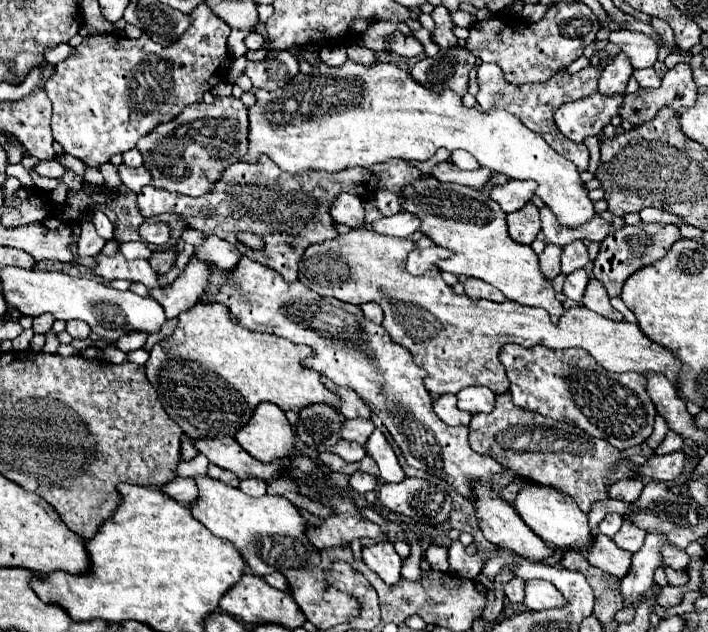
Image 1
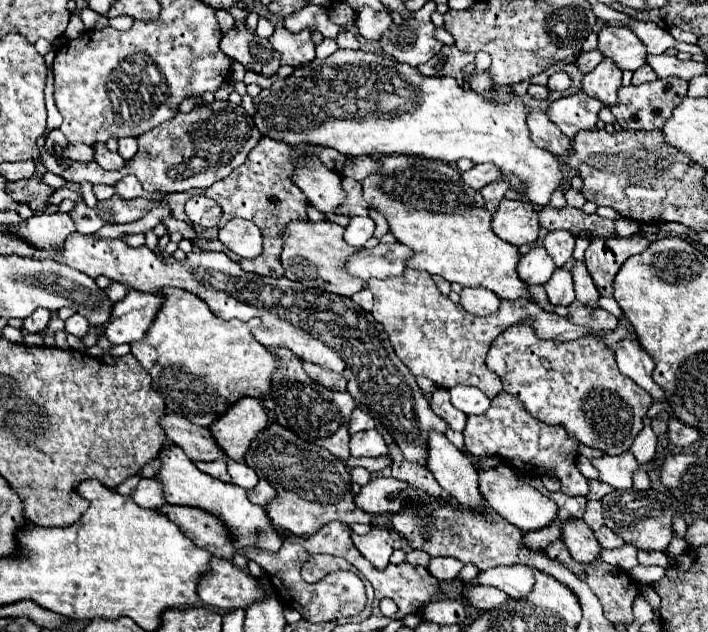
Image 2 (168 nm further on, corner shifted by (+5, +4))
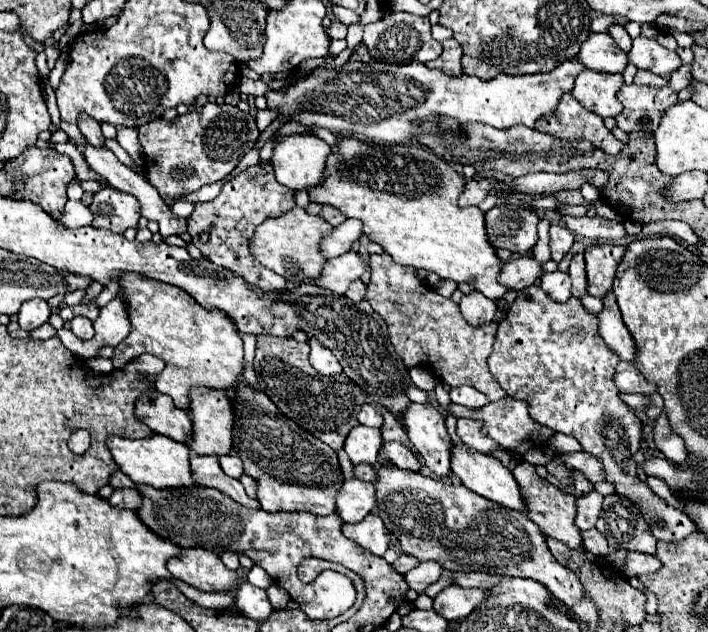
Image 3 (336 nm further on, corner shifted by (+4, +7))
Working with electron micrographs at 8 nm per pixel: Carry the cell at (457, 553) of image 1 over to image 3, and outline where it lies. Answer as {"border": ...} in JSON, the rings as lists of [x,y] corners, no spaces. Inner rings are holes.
{"border":[[[425,561],[425,563],[419,563],[413,571],[405,573],[405,581],[407,585],[417,591],[417,593],[423,593],[427,589],[427,585],[435,583],[439,577],[441,577],[441,571],[443,567],[439,563],[433,563],[433,561]]]}

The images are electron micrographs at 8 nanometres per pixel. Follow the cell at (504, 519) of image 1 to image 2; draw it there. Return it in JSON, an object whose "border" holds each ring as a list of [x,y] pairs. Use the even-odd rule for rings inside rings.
{"border":[[[436,430],[428,434],[426,468],[462,508],[482,510],[486,506],[478,492],[478,474],[472,460]]]}

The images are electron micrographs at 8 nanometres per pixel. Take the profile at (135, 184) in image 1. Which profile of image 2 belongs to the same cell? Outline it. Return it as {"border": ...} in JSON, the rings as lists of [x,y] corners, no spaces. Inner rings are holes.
{"border":[[[96,142],[92,148],[94,148],[94,162],[98,162],[104,170],[118,170],[126,164],[122,156],[118,152],[110,152],[104,142]]]}

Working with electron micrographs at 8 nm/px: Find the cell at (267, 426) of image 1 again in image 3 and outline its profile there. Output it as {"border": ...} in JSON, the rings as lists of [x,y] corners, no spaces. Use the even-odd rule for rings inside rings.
{"border":[[[195,387],[191,391],[191,409],[189,409],[191,421],[193,421],[193,443],[189,449],[193,449],[199,455],[227,455],[233,451],[233,403],[227,395],[227,391],[221,389],[207,389],[207,387]]]}

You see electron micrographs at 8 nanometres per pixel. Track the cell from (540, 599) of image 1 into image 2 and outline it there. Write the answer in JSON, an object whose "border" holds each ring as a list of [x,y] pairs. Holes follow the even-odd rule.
{"border":[[[496,566],[476,576],[480,586],[496,586],[510,598],[524,598],[534,586],[534,572],[528,566]]]}

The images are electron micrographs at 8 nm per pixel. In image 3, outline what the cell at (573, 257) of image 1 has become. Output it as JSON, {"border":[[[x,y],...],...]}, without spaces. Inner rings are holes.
{"border":[[[551,225],[551,243],[549,243],[551,259],[559,263],[569,253],[571,245],[573,245],[573,233],[563,225]]]}

